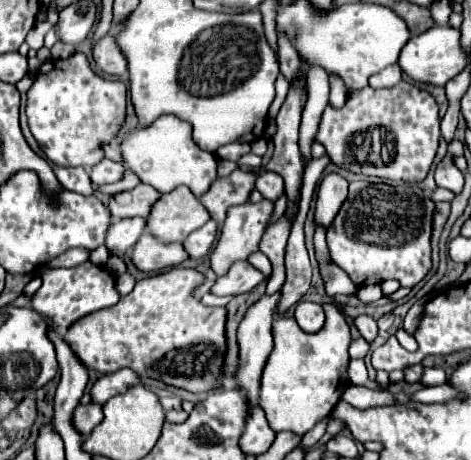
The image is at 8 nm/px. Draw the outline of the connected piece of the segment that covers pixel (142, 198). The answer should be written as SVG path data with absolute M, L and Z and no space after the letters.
M137 185L131 191L121 191L117 195L113 195L109 199L109 211L113 219L125 219L125 217L145 217L149 215L149 207L151 203L155 203L155 199L161 193L157 193L153 187L149 185Z

